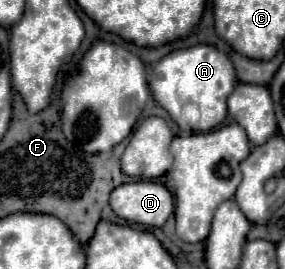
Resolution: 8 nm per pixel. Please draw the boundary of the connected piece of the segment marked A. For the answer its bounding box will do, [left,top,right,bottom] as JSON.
[150,45,236,131]

